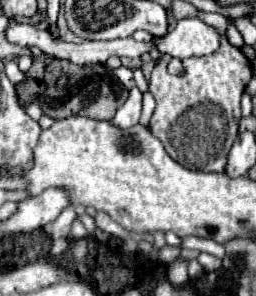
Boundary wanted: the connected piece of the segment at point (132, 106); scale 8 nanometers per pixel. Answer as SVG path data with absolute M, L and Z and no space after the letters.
M133 86L129 90L127 102L117 110L113 124L117 124L119 128L129 128L139 122L139 114L141 114L141 90Z

